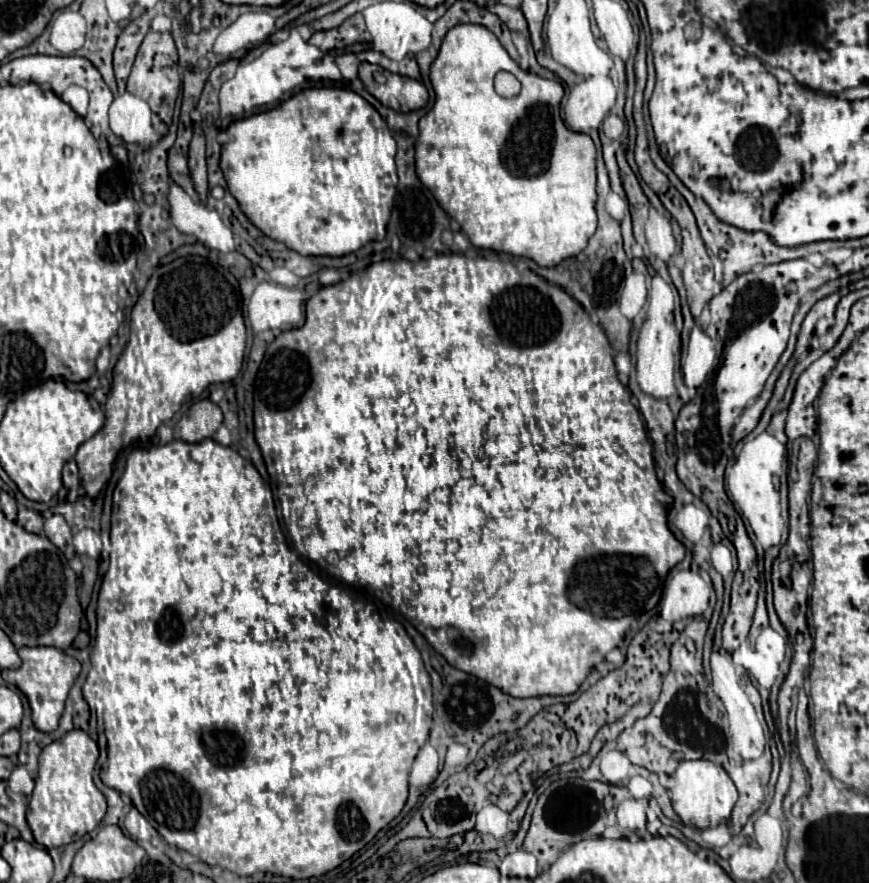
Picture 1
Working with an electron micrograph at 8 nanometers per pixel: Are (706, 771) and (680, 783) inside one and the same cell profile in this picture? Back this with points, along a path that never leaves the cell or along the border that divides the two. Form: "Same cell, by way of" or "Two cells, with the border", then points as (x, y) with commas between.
Same cell, by way of (697, 783)

